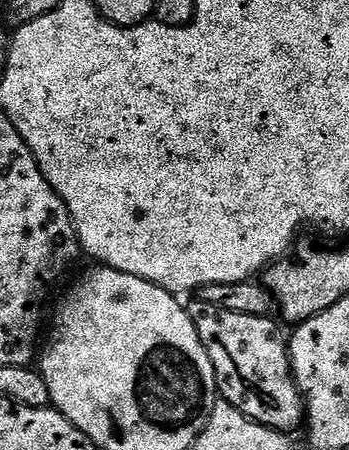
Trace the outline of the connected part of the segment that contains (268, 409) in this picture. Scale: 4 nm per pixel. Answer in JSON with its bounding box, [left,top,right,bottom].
[188,299,306,431]

